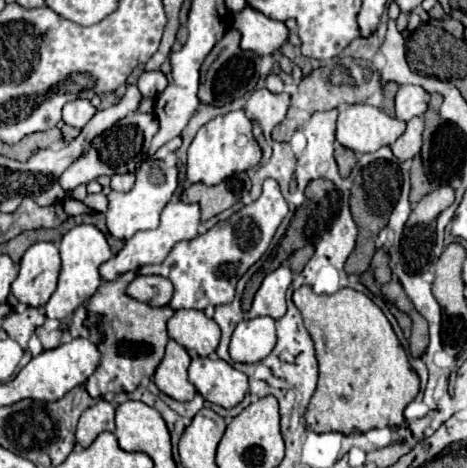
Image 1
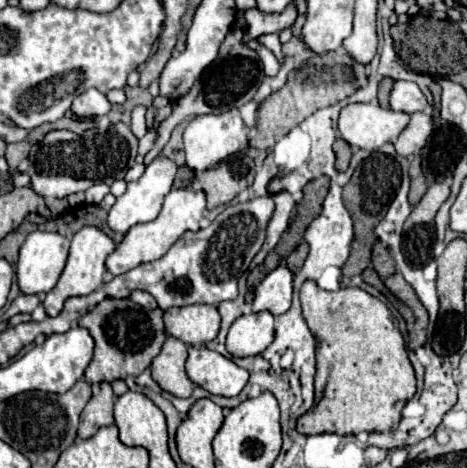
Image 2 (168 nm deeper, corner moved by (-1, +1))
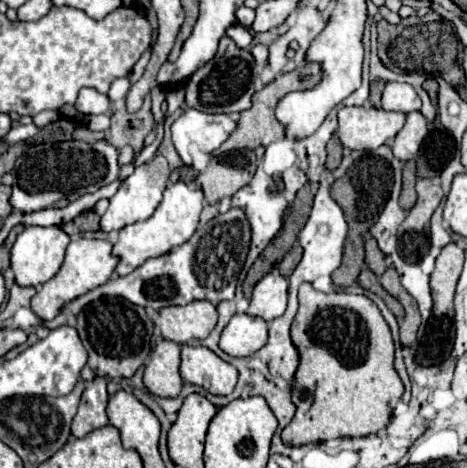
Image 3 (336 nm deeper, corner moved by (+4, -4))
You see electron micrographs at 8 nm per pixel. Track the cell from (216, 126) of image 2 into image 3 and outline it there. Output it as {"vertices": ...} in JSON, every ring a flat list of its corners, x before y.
{"vertices":[[184,109,170,129,178,155,186,165,192,165,192,153,212,153,218,149,236,129,236,121,230,115,212,115,198,109]]}

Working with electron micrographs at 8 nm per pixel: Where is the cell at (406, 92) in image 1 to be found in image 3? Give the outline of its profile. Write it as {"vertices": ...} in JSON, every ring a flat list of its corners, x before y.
{"vertices":[[386,83,382,91,382,107,386,111,410,113,420,109,420,97,408,83]]}

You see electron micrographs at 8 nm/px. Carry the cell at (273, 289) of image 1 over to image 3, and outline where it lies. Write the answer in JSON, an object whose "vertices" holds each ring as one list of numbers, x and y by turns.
{"vertices":[[272,269,266,277,256,283,246,313,272,321,286,311,286,297,288,281,278,273,278,269]]}

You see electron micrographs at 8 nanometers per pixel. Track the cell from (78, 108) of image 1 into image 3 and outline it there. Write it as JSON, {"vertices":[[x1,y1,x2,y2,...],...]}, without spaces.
{"vertices":[[84,87,84,89,80,91,80,95,78,95,76,109,78,109,82,115,108,113,108,111,110,111,110,99,108,99,108,95,102,95,102,93,98,93,96,89,92,89,92,87]]}

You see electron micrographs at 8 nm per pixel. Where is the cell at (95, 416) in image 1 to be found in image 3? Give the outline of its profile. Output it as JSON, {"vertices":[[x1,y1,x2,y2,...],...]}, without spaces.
{"vertices":[[96,377,92,383,86,385,78,413,72,421,72,435,84,437,90,431,96,431,108,423,106,417,106,405,108,405,108,393,106,393,106,379]]}

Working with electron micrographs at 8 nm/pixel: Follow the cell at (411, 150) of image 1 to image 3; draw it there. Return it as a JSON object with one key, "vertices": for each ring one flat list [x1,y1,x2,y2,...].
{"vertices":[[412,111,406,115,406,125,400,129,400,133,394,139,394,155,400,161,410,161,418,155,418,149,428,133,426,117,420,111]]}

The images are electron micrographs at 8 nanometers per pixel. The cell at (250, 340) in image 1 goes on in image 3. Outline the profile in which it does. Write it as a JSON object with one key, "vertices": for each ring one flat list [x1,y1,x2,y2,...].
{"vertices":[[246,313,234,315,224,327,220,337,220,349,230,357,248,357,266,345,268,323,260,317]]}

